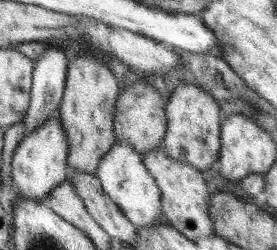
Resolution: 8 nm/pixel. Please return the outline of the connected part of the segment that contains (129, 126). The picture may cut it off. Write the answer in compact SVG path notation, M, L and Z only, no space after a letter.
M133 77L131 85L121 89L116 100L116 113L114 116L113 130L116 142L130 144L142 156L158 148L167 130L167 115L163 97L153 86L139 82L139 77Z

